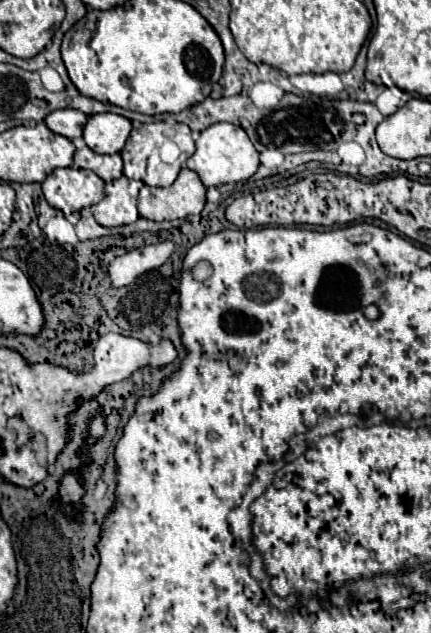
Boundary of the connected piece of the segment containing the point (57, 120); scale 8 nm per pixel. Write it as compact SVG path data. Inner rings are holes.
M62 108L54 110L52 114L46 116L46 126L60 136L66 136L70 140L82 138L82 130L86 124L86 114L74 108Z

